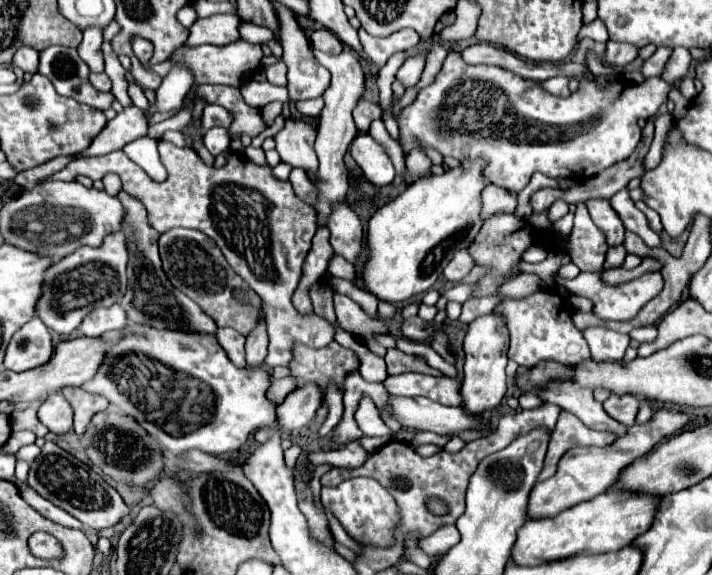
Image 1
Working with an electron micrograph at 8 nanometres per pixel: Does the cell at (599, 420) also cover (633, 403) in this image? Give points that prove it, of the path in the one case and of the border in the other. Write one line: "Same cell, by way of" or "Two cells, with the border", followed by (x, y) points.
Two cells, with the border (603, 403), (604, 410), (606, 410), (606, 412), (612, 418), (614, 418), (614, 420), (617, 420), (618, 422), (621, 422), (624, 426), (629, 427)

